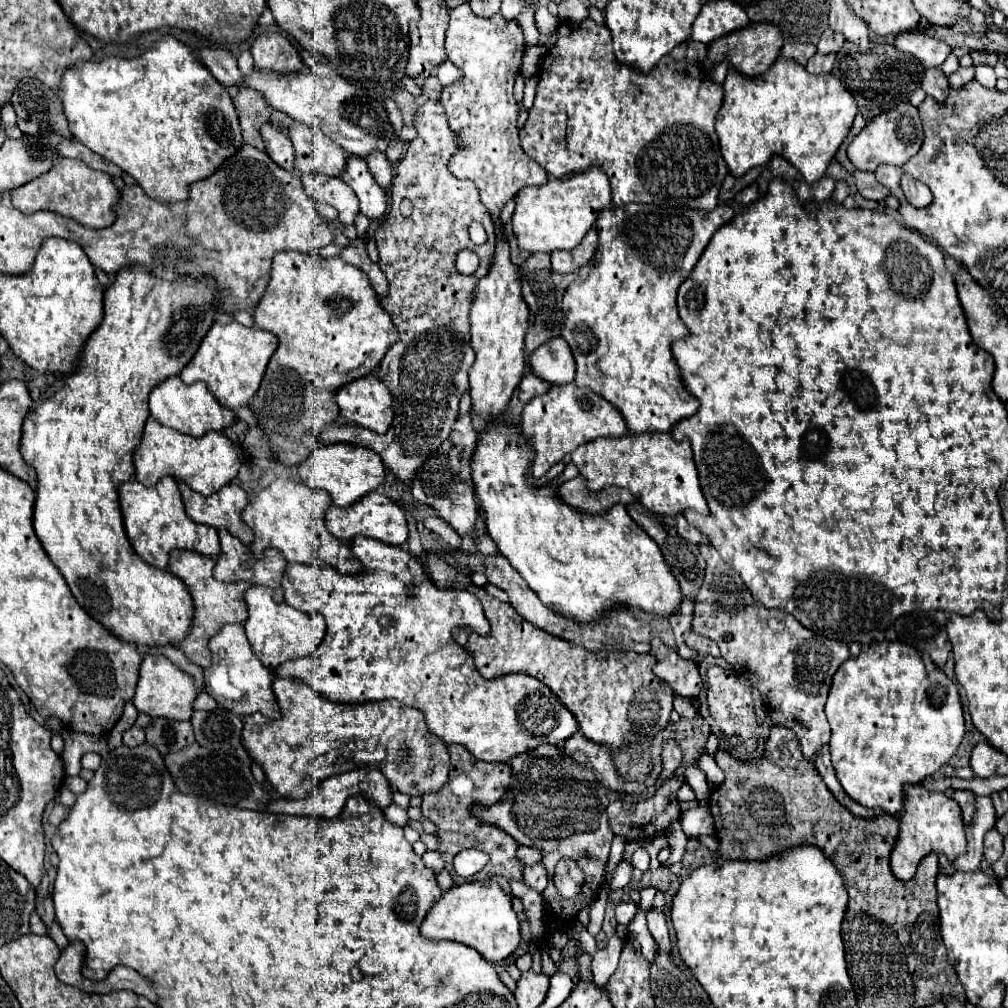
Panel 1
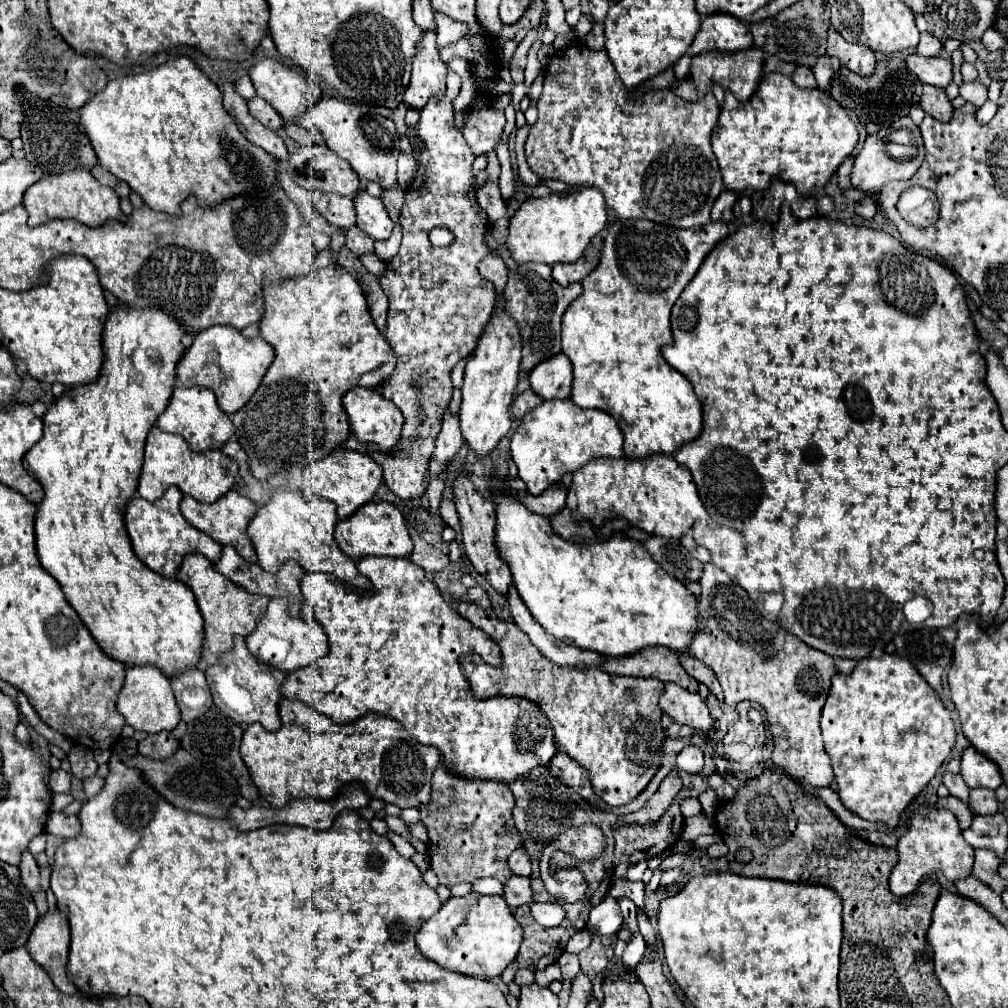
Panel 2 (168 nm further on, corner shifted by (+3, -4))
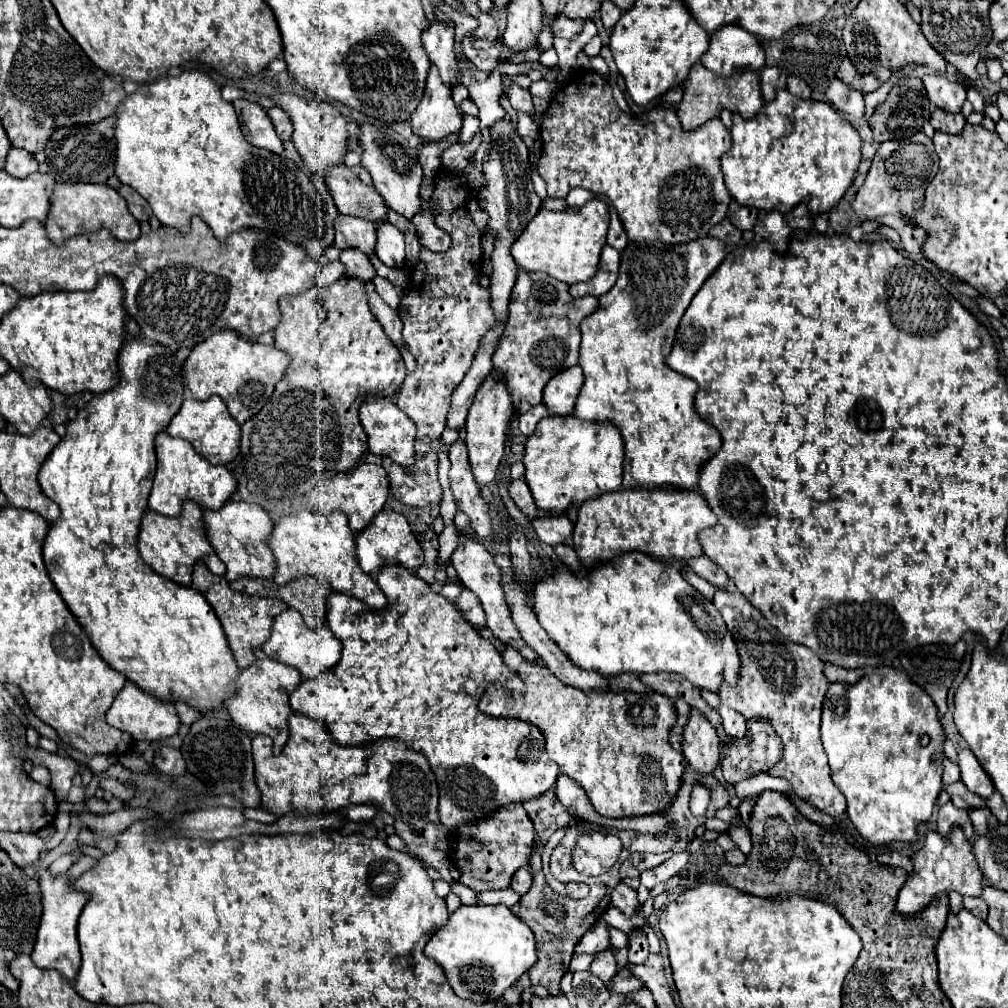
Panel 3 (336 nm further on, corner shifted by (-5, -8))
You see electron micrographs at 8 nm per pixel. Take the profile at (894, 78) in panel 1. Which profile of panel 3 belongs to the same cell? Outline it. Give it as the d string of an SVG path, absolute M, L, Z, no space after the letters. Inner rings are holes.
M906 77L906 79L898 79L890 89L886 101L876 107L876 111L870 117L870 129L874 133L876 143L888 141L888 139L902 141L902 139L908 139L912 133L922 131L922 125L928 121L928 117L930 117L930 101L922 83L918 79Z

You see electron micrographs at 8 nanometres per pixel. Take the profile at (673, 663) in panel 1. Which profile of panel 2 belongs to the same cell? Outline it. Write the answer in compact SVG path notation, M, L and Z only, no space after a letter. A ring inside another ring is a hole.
M666 683L660 697L660 709L680 725L688 725L700 733L708 733L712 727L712 717L706 703L698 693L690 693L676 683Z

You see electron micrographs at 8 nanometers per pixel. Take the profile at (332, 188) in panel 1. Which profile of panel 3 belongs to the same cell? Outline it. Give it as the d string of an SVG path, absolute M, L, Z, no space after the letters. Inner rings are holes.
M338 213L338 217L334 219L334 233L336 233L334 245L338 249L356 247L356 249L364 251L366 255L374 253L376 225L372 221Z

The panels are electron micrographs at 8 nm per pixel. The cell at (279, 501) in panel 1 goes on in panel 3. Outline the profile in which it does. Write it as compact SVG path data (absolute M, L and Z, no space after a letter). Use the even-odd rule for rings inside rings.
M312 509L296 511L290 515L282 515L268 537L268 547L272 549L276 557L276 573L274 581L278 585L284 585L292 579L298 579L300 575L322 575L330 583L330 587L338 593L346 593L350 597L356 597L364 601L372 609L386 607L384 593L380 591L378 583L364 571L360 571L356 557L354 557L354 533L348 527L348 519L344 519L344 513L334 511L328 515L322 515Z

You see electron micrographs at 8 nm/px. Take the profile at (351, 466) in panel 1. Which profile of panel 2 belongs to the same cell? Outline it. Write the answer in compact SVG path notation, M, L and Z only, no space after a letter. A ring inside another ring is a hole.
M336 449L328 457L320 459L318 463L310 465L304 471L302 493L304 497L316 495L316 497L334 501L338 507L338 517L346 519L354 511L358 511L364 503L372 501L380 483L382 483L382 467L372 457L356 453L356 451L348 451L348 449Z

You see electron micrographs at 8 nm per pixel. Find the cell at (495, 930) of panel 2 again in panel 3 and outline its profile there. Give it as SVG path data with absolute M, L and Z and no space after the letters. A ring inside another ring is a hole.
M462 905L430 937L424 955L444 969L456 995L482 1003L500 999L536 963L536 945L532 929L506 905Z

